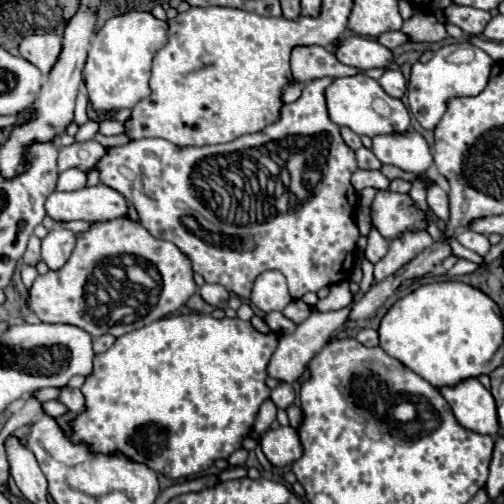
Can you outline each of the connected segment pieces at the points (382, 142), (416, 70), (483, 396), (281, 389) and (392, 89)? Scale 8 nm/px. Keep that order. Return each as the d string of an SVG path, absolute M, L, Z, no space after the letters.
M412 128L408 132L374 136L372 152L382 164L392 164L412 174L422 174L434 164L426 140Z
M450 46L440 48L432 60L428 62L416 62L412 64L410 80L408 80L408 108L414 114L414 118L420 122L424 130L434 130L440 122L442 114L446 112L446 102L454 96L476 96L484 90L490 70L492 70L492 58L474 46L474 60L468 64L450 64L446 62L446 56L450 54Z
M476 378L464 380L458 386L446 386L440 390L450 404L456 420L472 432L496 436L500 430L496 416L496 402Z
M282 382L276 390L272 390L272 402L282 410L286 410L290 404L294 404L294 398L296 398L294 388L286 382Z
M386 70L384 76L380 78L380 86L384 88L386 94L394 98L402 98L406 92L406 78L402 76L400 70Z

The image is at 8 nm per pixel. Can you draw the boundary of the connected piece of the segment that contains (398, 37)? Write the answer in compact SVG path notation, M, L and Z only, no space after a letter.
M386 32L386 34L382 34L380 38L378 38L378 42L380 44L384 44L384 46L388 46L388 48L398 48L398 46L402 46L404 42L408 42L410 38L404 34L404 32Z

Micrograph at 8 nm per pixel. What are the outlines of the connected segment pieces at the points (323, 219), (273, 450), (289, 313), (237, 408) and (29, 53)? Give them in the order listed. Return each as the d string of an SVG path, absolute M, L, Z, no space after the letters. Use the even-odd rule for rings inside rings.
M330 78L306 82L302 86L302 96L292 104L284 104L276 122L228 144L180 148L164 138L140 138L120 148L108 148L96 166L100 170L100 180L132 200L140 214L140 224L154 238L174 242L192 260L196 274L204 276L206 282L222 284L242 300L250 298L250 288L256 276L264 270L280 270L288 280L292 298L302 298L306 292L318 292L324 286L348 280L354 270L356 242L360 238L354 218L358 194L350 184L350 176L358 170L358 164L354 150L344 144L340 128L328 118L324 90L330 82ZM192 178L214 180L214 184L228 184L228 180L232 180L232 200L250 200L250 206L256 212L256 222L228 224L220 218L218 222L206 220L184 200L196 194ZM302 190L310 192L308 200L302 200Z
M280 426L278 430L268 430L260 436L260 446L266 458L274 466L288 466L302 456L300 436L292 426Z
M293 299L282 312L286 318L290 318L295 324L300 324L311 314L311 308L301 299Z
M190 312L190 314L180 314L180 316L170 316L170 318L162 318L156 320L144 328L138 328L134 332L128 332L120 338L116 338L116 342L112 344L110 350L96 354L94 356L94 368L92 374L86 376L86 382L82 384L82 394L86 400L86 408L84 412L80 412L72 422L72 442L86 442L90 452L94 454L122 454L126 458L130 458L132 462L140 462L146 464L148 468L152 468L154 472L164 474L170 480L178 480L178 478L188 478L192 474L198 474L202 470L208 470L216 460L220 458L230 458L230 454L238 448L242 448L242 440L246 436L250 436L252 432L252 424L256 418L256 412L260 408L260 404L264 400L270 398L270 388L266 386L266 378L268 378L268 360L274 354L278 344L278 332L256 332L256 328L252 328L250 322L244 322L240 318L212 318L210 314L200 314L200 312Z
M56 34L26 36L18 46L20 56L26 58L28 62L32 62L36 68L40 68L42 74L48 74L52 70L52 66L58 60L60 48L62 48L60 36L56 36Z

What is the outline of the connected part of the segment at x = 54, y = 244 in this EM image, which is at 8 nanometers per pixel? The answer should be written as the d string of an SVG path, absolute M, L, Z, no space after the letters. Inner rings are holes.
M56 226L42 240L42 260L48 264L50 270L58 270L66 264L74 244L76 244L76 234L68 228Z

